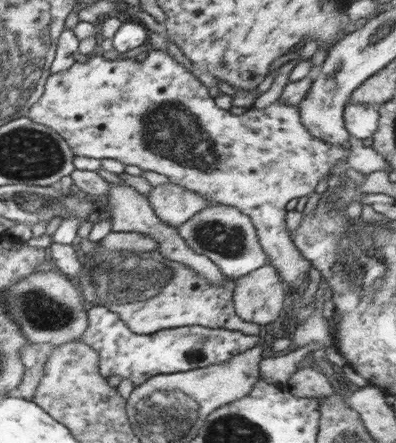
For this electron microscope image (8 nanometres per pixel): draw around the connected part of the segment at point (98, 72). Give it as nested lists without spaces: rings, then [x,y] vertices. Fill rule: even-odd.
[[[157,49],[149,51],[153,52],[153,62],[149,66],[153,68],[153,76],[143,76],[143,61],[137,62],[133,58],[107,60],[100,53],[89,56],[83,64],[75,63],[65,72],[52,74],[46,82],[42,98],[30,108],[27,116],[57,130],[77,156],[100,160],[114,158],[141,170],[152,170],[166,176],[169,183],[181,186],[212,204],[240,209],[253,222],[268,264],[274,267],[288,289],[298,291],[308,280],[307,271],[311,264],[287,236],[283,218],[286,210],[283,206],[293,198],[299,199],[313,192],[313,188],[330,174],[338,162],[346,162],[350,147],[326,143],[314,137],[302,123],[297,106],[281,101],[272,102],[261,110],[251,106],[242,114],[233,116],[228,110],[217,108],[205,94],[205,86],[167,52]],[[135,64],[139,64],[139,72],[133,72]]]

